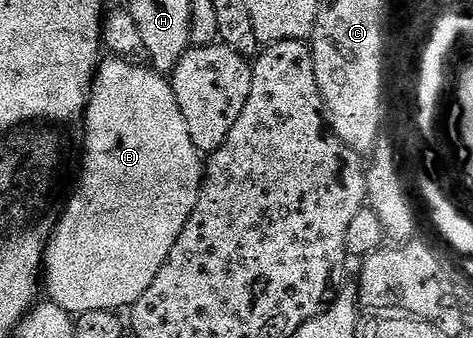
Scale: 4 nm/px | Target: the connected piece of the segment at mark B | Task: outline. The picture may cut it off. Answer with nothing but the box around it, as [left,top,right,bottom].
[43,56,205,316]

